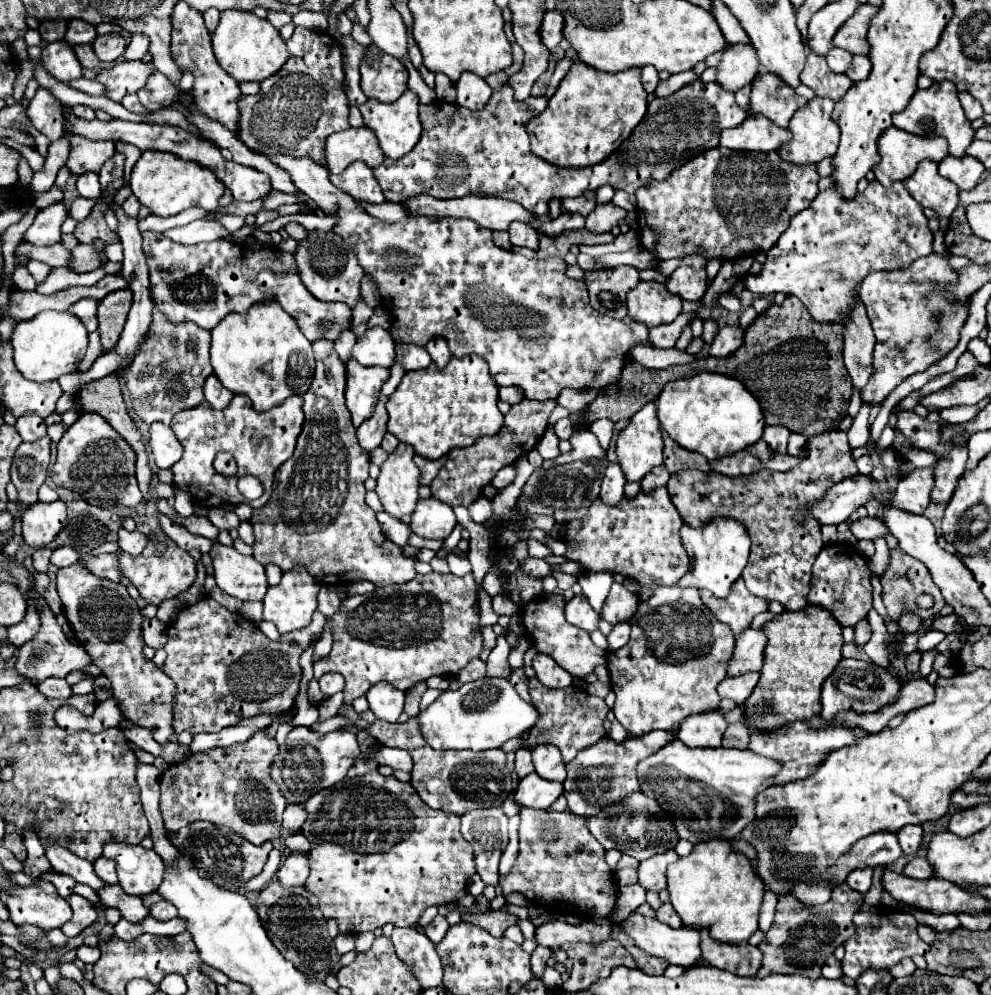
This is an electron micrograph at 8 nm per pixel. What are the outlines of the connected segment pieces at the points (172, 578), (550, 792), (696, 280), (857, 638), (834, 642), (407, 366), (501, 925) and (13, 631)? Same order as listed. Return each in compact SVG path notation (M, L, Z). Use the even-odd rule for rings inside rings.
M163 532L158 535L149 535L149 542L140 556L130 556L130 554L120 552L118 568L120 568L122 576L130 578L130 582L138 588L138 592L146 600L146 604L154 604L154 606L160 606L168 598L176 598L180 592L188 590L192 586L192 582L196 580L196 562L192 560L192 556L188 552L184 552L182 548L178 548L176 542L172 542ZM159 541L168 544L166 554L160 558L155 554L155 544Z
M532 772L520 780L514 800L522 806L528 806L528 808L546 810L550 804L554 804L560 798L562 792L564 792L564 786L560 782L544 780L536 772Z
M700 254L682 258L680 266L666 280L666 290L682 300L702 300L706 292L706 260Z
M864 618L864 620L858 622L856 628L854 628L854 640L852 640L852 644L858 648L858 652L864 650L864 644L870 640L870 636L872 636L870 624L868 624L868 618Z
M808 604L804 610L798 612L790 612L784 610L782 614L778 614L774 620L766 622L762 626L762 630L766 632L766 648L764 648L764 666L760 670L760 682L756 684L756 690L750 694L746 706L746 724L750 728L778 728L784 726L788 722L796 722L796 720L808 720L812 716L820 714L820 682L824 682L824 678L828 678L828 674L832 674L836 662L840 662L842 654L842 626L836 622L836 618L832 618L832 614L828 614L828 610L824 610L822 606L816 604Z
M398 346L396 362L400 362L406 372L410 372L410 370L420 370L420 368L430 366L432 360L430 360L426 348L422 348L422 346Z
M500 910L500 912L486 912L486 914L474 914L474 912L464 912L462 914L464 922L476 924L480 928L484 928L486 932L490 932L492 936L500 938L504 934L504 930L512 924L518 924L518 916L510 914L508 910Z
M30 604L24 620L22 620L20 624L14 624L14 626L8 628L8 640L10 640L16 648L20 648L22 644L26 644L26 642L36 634L38 628L40 628L40 618L38 618L36 610L32 610L32 604Z

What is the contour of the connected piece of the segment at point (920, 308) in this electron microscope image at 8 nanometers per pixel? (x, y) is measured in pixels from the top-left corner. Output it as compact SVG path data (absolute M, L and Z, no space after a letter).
M942 254L918 258L906 270L876 272L864 278L860 298L866 304L868 318L876 334L874 372L870 382L862 388L864 404L884 402L884 398L904 378L924 372L956 346L970 304L954 302L946 292L940 290L950 284L956 284L956 272Z

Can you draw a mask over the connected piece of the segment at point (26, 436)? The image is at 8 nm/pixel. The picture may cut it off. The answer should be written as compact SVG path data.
M24 414L16 422L16 430L18 430L18 434L22 436L24 442L34 442L34 440L46 436L48 428L46 428L46 424L44 424L44 420L40 416Z

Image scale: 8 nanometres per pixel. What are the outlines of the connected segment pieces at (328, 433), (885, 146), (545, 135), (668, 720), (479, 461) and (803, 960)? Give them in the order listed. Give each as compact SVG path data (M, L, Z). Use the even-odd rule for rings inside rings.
M316 340L312 342L314 356L316 356L316 370L308 392L304 394L304 426L298 436L296 450L288 462L280 466L276 472L274 492L272 498L266 502L264 508L252 512L252 528L256 536L254 558L260 564L274 562L284 572L292 566L308 566L308 572L320 584L350 584L358 580L368 580L376 588L390 586L390 584L406 584L414 580L416 570L416 556L406 556L400 546L390 542L376 520L376 512L364 502L366 490L364 480L368 478L370 468L370 454L360 448L356 438L356 428L352 426L348 408L346 408L346 364L340 362L334 344L330 340Z
M890 126L882 136L880 136L880 142L878 142L878 148L880 148L880 164L874 168L874 176L876 180L882 184L882 186L890 186L892 182L896 180L906 180L914 174L916 166L930 158L934 162L942 162L946 156L948 156L948 142L944 142L944 138L936 136L936 138L922 138L922 136L916 136L916 134L910 134L910 132L904 132L896 126Z
M574 62L560 82L546 110L528 122L532 154L560 168L586 168L604 162L644 118L648 92L640 82L640 68L624 74L604 74L584 62Z
M660 586L654 594L638 604L636 614L630 618L632 634L630 642L620 650L608 652L608 670L612 690L616 694L614 714L616 720L628 730L630 736L642 736L650 730L668 730L680 724L690 714L708 712L720 704L716 686L724 680L728 662L732 658L734 634L702 604L696 588L676 588Z
M522 400L508 410L504 426L496 436L480 438L480 442L474 442L468 448L454 448L448 454L448 460L442 466L440 474L430 484L432 496L446 502L448 506L470 506L474 500L478 500L484 486L492 482L500 468L514 464L520 456L528 454L536 446L538 438L542 438L542 434L546 432L546 422L554 406L556 402Z
M846 884L836 886L832 890L832 896L838 898L832 898L822 906L810 908L794 900L790 894L778 898L774 924L766 932L764 940L758 944L760 952L764 954L764 960L756 976L764 978L768 974L798 974L806 978L820 978L824 960L854 934L856 928L852 924L852 916L862 906L862 894Z

